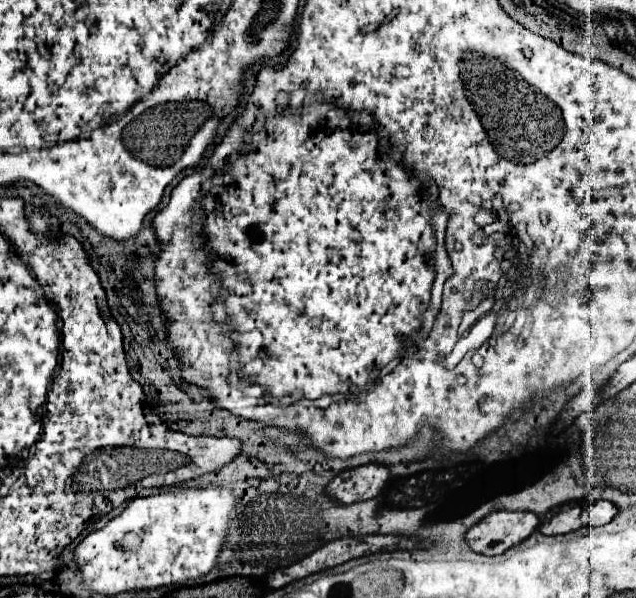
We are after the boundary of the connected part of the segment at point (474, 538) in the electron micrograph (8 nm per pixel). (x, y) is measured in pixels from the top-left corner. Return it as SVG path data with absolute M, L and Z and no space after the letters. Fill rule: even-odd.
M493 511L467 531L465 541L475 553L501 555L527 539L539 527L539 521L527 511Z

